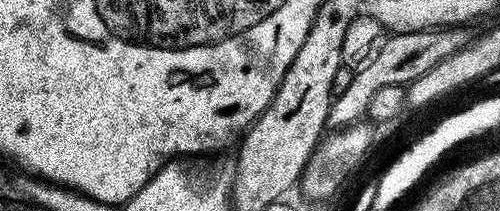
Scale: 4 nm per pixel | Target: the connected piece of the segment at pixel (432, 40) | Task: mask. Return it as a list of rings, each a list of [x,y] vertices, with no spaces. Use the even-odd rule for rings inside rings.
[[[441,25],[438,29],[419,29],[405,33],[392,33],[382,43],[382,50],[373,63],[353,74],[344,91],[335,96],[328,109],[327,126],[332,129],[347,128],[367,116],[371,96],[382,87],[409,86],[414,79],[426,75],[430,67],[438,67],[450,55],[462,51],[472,42],[474,33],[462,25]]]

